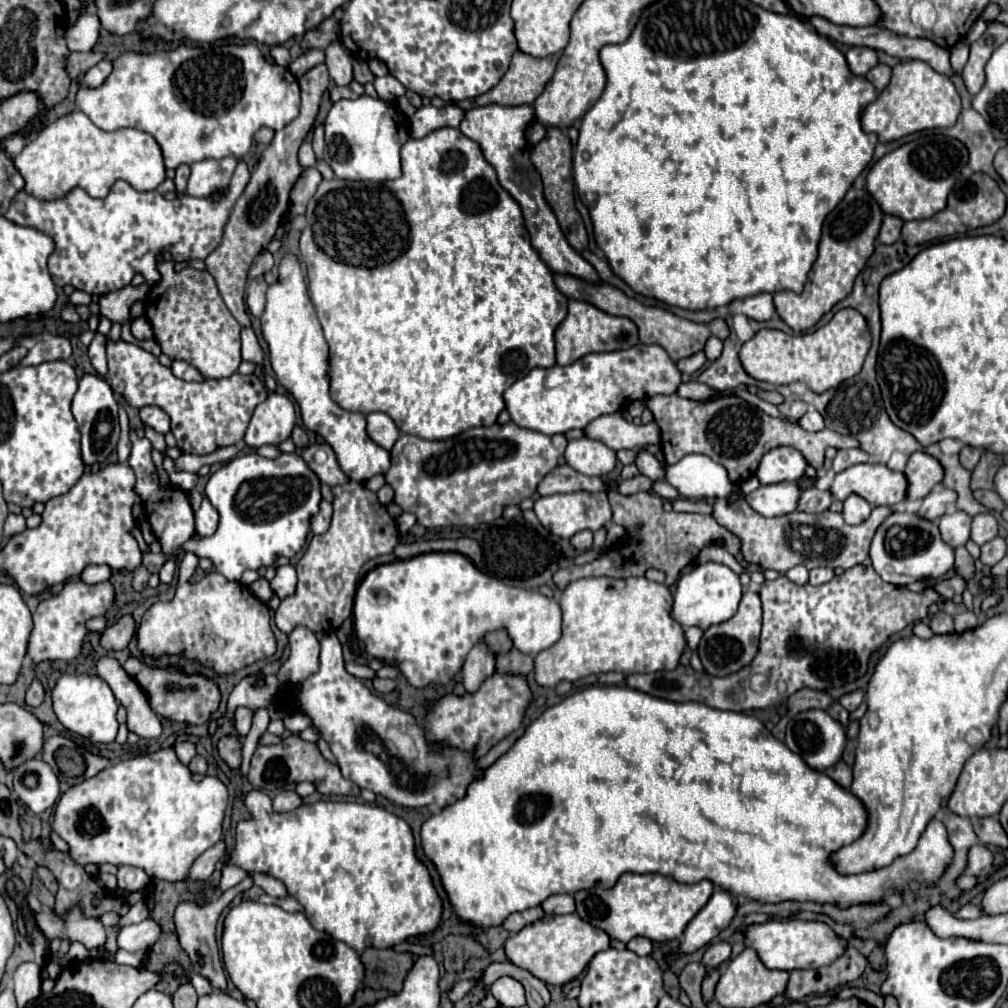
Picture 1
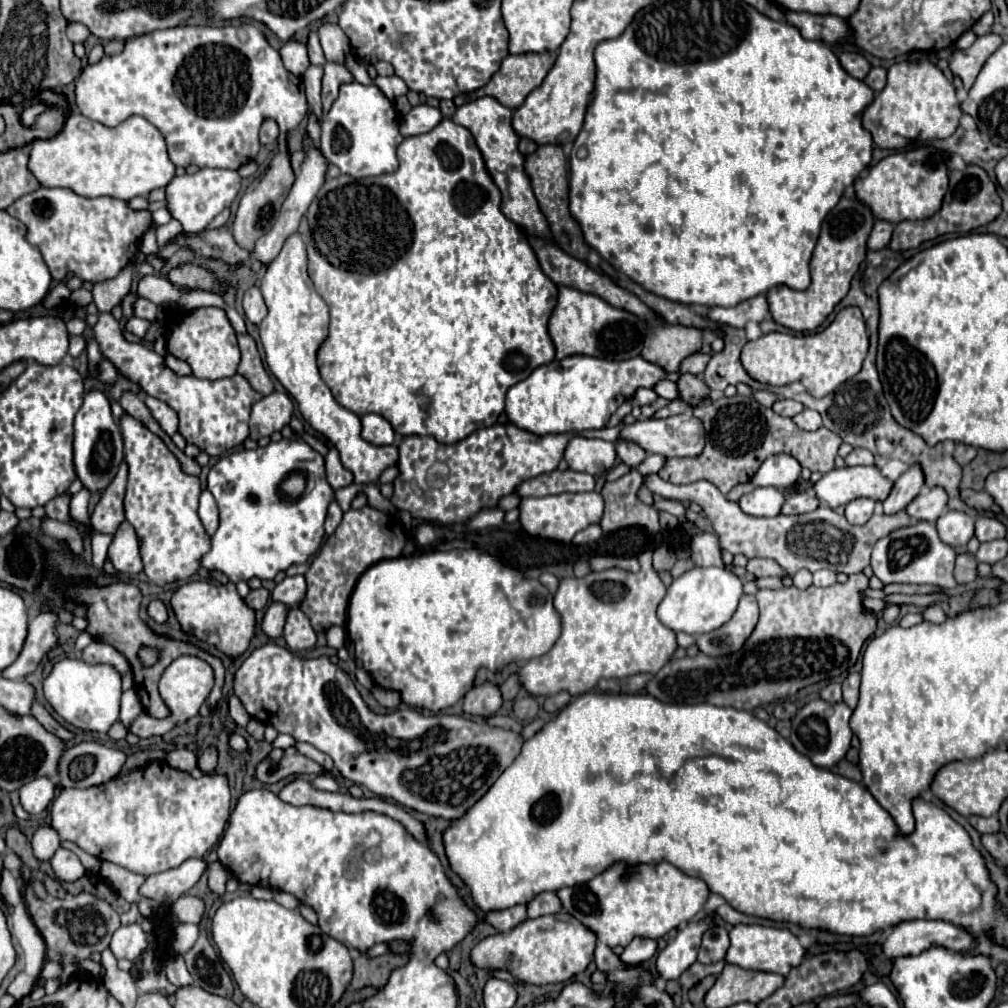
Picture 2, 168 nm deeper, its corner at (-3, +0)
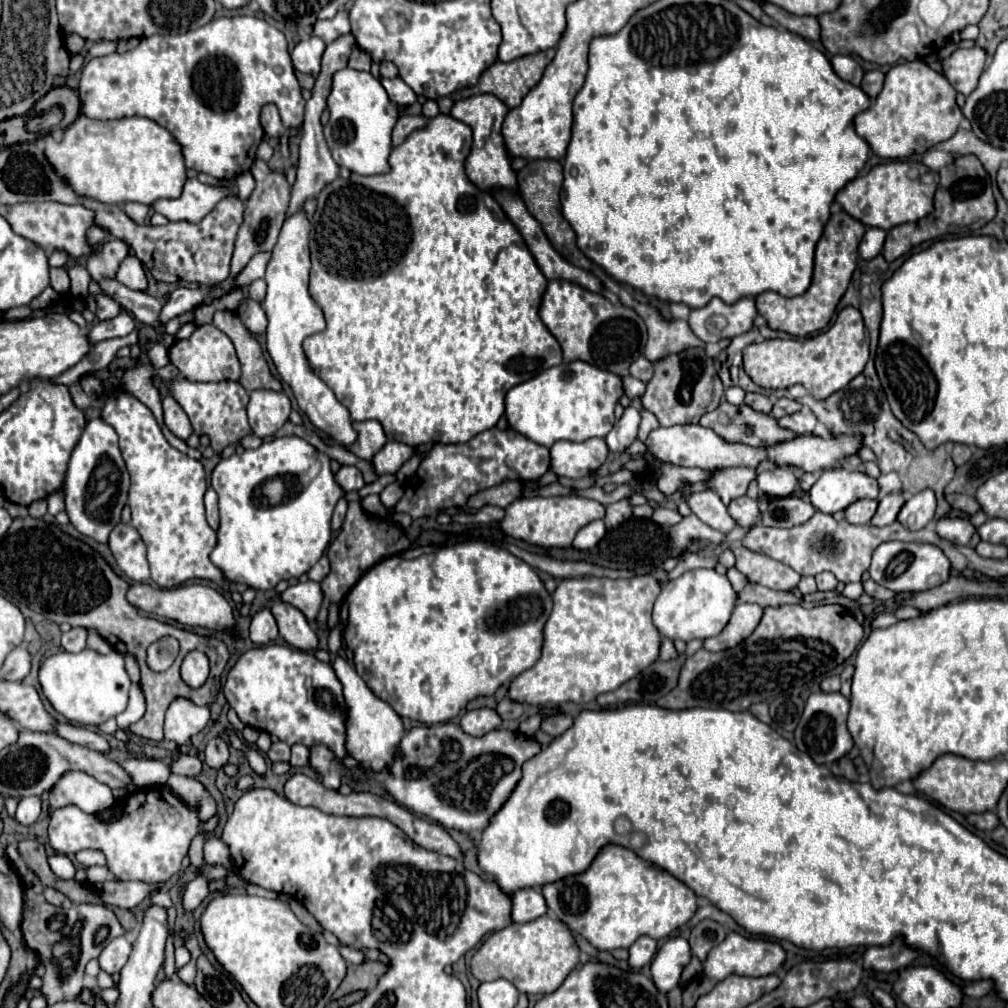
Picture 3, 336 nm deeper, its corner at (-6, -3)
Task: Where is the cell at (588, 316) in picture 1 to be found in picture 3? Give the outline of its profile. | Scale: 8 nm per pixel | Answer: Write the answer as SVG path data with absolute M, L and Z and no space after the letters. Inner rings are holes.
M565 280L549 282L539 316L561 344L565 364L573 360L585 360L597 368L627 374L629 366L641 356L647 342L647 328L635 310L627 306L615 306L605 296Z

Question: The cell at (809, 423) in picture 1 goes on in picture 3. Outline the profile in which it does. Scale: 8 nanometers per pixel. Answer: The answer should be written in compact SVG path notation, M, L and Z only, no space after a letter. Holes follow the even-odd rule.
M795 412L793 416L783 416L779 420L779 424L783 428L789 428L797 434L811 434L815 430L815 424L817 424L817 416L813 412L809 414L803 414L803 412Z

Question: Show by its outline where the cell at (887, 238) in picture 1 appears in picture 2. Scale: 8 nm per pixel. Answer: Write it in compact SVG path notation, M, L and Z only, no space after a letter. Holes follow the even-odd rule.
M876 221L872 227L872 233L868 237L868 249L872 249L872 251L884 249L890 243L892 231L894 231L894 227L888 221Z

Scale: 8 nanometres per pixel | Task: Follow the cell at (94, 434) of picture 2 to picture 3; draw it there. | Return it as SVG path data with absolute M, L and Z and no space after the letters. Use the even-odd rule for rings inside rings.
M95 416L85 424L83 434L71 454L63 490L65 510L69 514L71 524L81 534L87 534L97 542L107 542L109 532L115 524L119 524L121 508L127 502L129 472L121 458L117 432L101 416Z

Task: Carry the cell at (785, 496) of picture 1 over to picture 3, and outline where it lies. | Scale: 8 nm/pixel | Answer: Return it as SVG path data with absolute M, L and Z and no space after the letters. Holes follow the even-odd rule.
M741 496L737 500L733 500L729 506L729 514L737 520L739 526L749 528L761 522L761 512L759 512L759 502L749 498L749 496Z

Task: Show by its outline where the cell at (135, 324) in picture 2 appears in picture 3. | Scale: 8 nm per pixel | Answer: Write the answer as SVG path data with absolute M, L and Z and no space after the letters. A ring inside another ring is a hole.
M119 314L119 316L115 316L113 320L97 322L97 324L91 328L87 340L89 340L89 344L97 344L97 342L103 342L103 340L109 340L109 338L127 336L133 328L135 328L133 316L129 316L129 314Z

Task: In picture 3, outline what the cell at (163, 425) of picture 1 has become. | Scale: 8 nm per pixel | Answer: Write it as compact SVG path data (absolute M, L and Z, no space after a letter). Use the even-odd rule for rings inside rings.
M163 398L163 418L165 418L165 426L181 440L187 440L193 430L191 430L191 424L189 424L189 418L185 416L183 408L171 398Z

